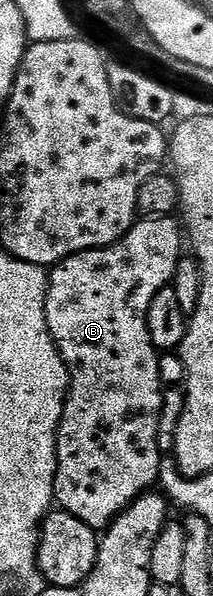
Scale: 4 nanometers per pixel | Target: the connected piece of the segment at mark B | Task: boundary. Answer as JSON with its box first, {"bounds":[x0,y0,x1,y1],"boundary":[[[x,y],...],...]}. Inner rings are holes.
{"bounds":[47,218,185,533],"boundary":[[[140,218],[135,226],[129,229],[127,236],[118,239],[111,247],[100,247],[97,251],[82,251],[76,255],[70,255],[69,258],[56,263],[49,271],[47,280],[47,324],[49,325],[49,333],[55,342],[55,348],[59,350],[59,356],[63,358],[63,364],[67,367],[69,380],[67,404],[63,407],[63,416],[59,422],[59,436],[57,437],[55,503],[62,510],[73,513],[73,517],[77,517],[77,521],[85,521],[85,525],[89,525],[97,533],[110,527],[112,521],[129,504],[136,503],[142,495],[148,494],[159,482],[161,456],[157,445],[157,433],[159,432],[159,418],[163,412],[165,384],[159,375],[160,352],[155,348],[153,341],[149,337],[147,314],[149,313],[149,305],[153,305],[153,297],[157,297],[157,293],[161,293],[161,289],[168,286],[174,277],[181,258],[179,250],[182,247],[185,247],[185,235],[180,224],[174,218]]]}

